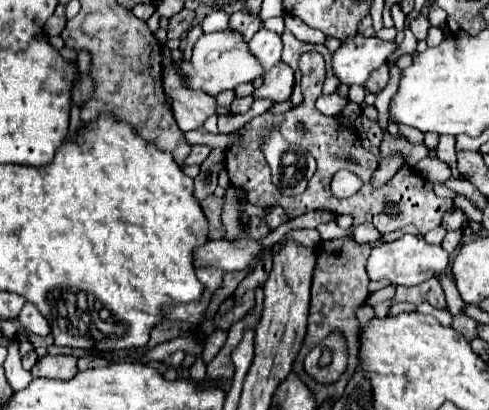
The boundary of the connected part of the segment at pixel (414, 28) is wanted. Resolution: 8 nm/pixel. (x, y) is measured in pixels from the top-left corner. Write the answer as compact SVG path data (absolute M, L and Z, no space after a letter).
M419 16L419 18L415 18L415 20L411 22L411 32L415 34L417 40L425 40L429 28L431 28L431 24L429 24L429 20L427 20L425 16Z

